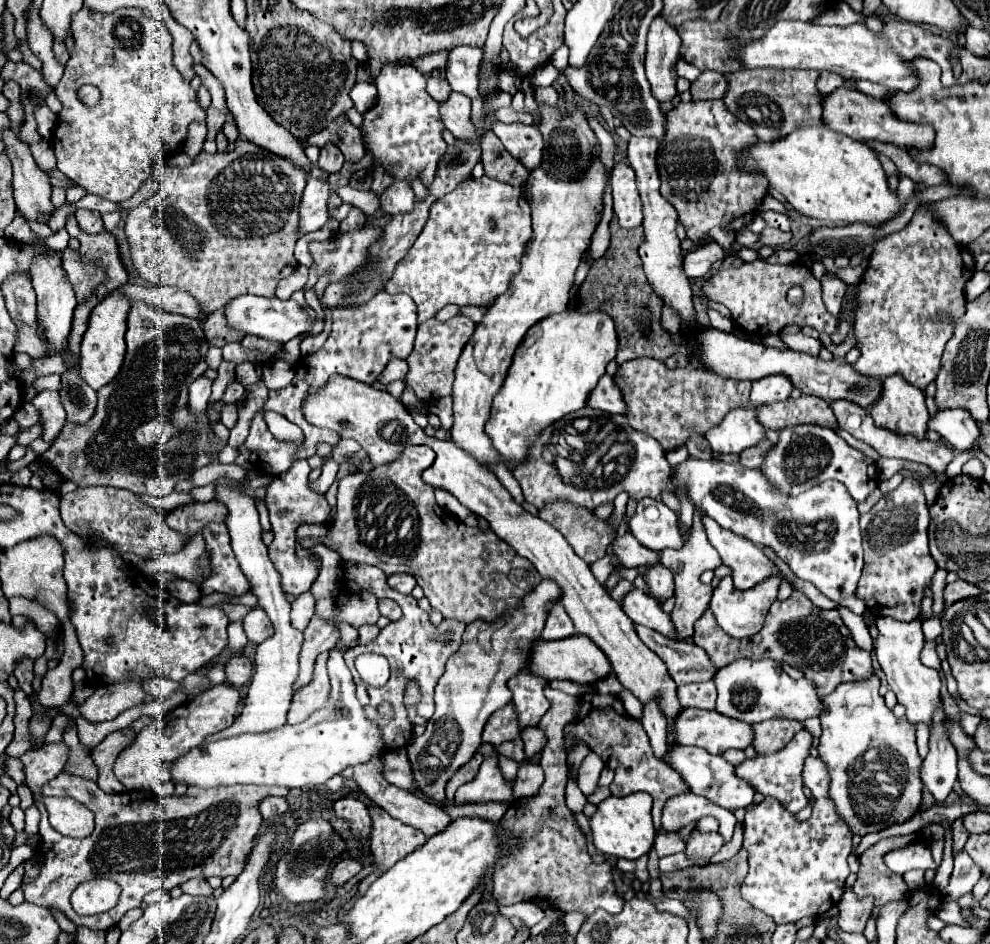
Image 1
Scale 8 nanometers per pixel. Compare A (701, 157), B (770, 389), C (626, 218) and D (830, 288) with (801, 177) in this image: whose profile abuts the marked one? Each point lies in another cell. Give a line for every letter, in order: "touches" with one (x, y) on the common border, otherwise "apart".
A: touches (749, 173)
B: apart
C: apart
D: apart

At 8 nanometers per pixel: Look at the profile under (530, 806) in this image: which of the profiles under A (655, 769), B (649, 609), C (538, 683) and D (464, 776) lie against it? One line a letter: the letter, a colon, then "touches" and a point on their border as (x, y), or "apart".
A: touches (569, 723)
B: apart
C: touches (548, 701)
D: apart

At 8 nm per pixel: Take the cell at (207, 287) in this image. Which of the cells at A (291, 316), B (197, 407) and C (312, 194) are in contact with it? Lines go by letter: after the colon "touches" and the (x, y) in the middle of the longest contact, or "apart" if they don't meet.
A: touches (248, 293)
B: apart
C: touches (300, 204)

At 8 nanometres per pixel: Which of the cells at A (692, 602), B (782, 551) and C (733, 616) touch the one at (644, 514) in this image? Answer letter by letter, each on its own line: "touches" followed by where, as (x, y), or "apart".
A: touches (674, 548)
B: touches (669, 507)
C: apart

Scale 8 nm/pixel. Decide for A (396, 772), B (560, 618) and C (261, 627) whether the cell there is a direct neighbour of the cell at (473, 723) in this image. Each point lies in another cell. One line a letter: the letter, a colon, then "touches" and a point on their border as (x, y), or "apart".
A: touches (412, 770)
B: touches (544, 624)
C: apart

